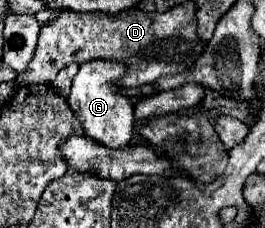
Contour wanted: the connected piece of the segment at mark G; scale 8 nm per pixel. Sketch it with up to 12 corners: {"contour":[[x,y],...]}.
{"contour":[[85,62],[67,96],[83,134],[127,148],[133,104],[113,84],[125,66]]}

